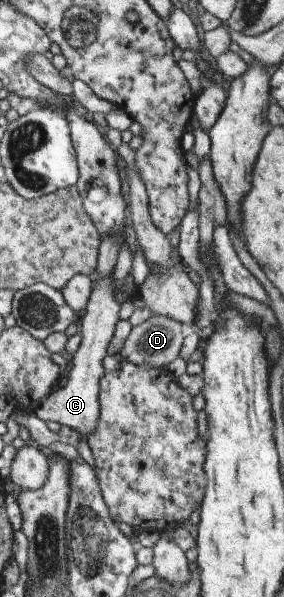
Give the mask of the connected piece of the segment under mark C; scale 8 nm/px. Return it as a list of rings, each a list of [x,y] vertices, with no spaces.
[[[111,274],[97,278],[90,286],[90,295],[85,306],[85,313],[81,317],[81,342],[74,351],[72,365],[64,387],[54,387],[41,403],[33,410],[33,413],[47,422],[55,421],[59,425],[65,425],[73,431],[77,431],[81,437],[90,436],[96,428],[99,419],[98,381],[105,374],[103,370],[103,357],[106,355],[106,347],[114,332],[117,323],[117,312],[121,304],[121,291],[116,292],[112,284]]]

